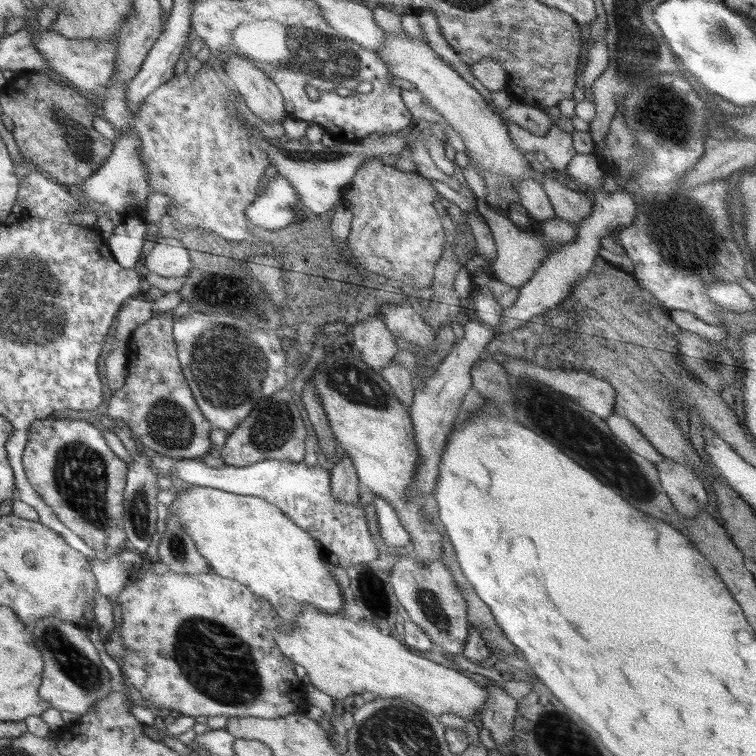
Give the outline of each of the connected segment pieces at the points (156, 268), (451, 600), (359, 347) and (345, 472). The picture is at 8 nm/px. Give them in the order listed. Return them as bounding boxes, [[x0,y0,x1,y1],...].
[[141,243,193,278],[389,555,469,655],[353,312,398,373],[329,456,362,504]]

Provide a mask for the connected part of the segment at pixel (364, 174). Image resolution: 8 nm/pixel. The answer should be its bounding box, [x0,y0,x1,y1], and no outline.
[340,159,447,304]

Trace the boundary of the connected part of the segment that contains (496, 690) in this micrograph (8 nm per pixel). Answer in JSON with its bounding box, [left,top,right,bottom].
[481,684,517,748]

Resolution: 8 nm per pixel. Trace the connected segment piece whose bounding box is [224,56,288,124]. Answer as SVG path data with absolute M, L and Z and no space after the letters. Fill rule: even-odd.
M232 57L224 71L236 85L245 105L268 124L283 123L288 114L278 87L247 57Z

